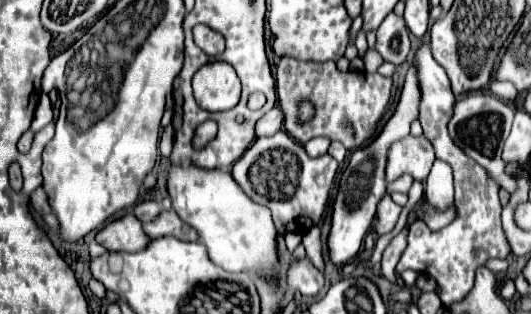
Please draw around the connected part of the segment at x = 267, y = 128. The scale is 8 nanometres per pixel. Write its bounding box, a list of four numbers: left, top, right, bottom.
[257,108,285,136]

